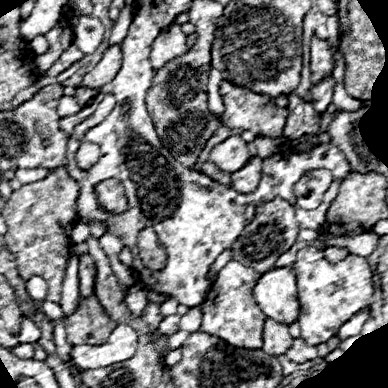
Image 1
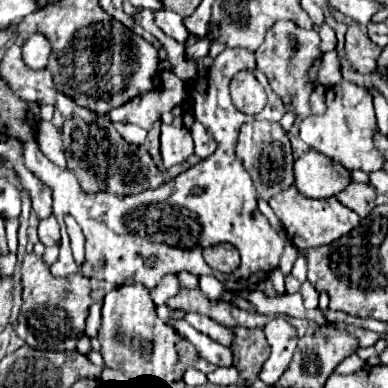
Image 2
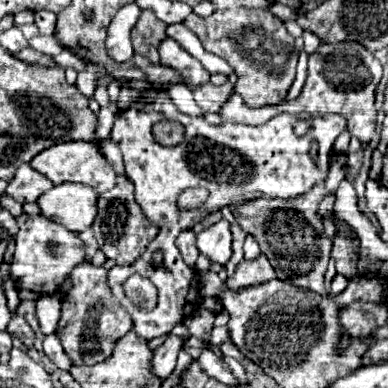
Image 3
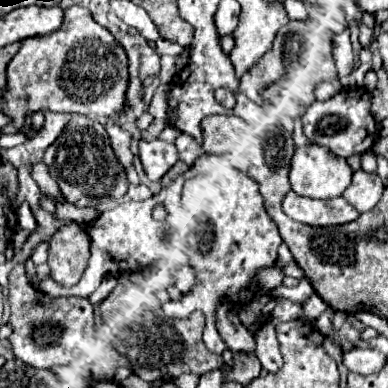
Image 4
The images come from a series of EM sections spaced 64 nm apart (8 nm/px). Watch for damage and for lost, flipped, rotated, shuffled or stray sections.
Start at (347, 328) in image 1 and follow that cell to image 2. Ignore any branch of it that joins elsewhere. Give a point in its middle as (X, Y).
(383, 110)

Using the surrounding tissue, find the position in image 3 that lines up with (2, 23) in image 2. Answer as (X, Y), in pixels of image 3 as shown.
(378, 374)

